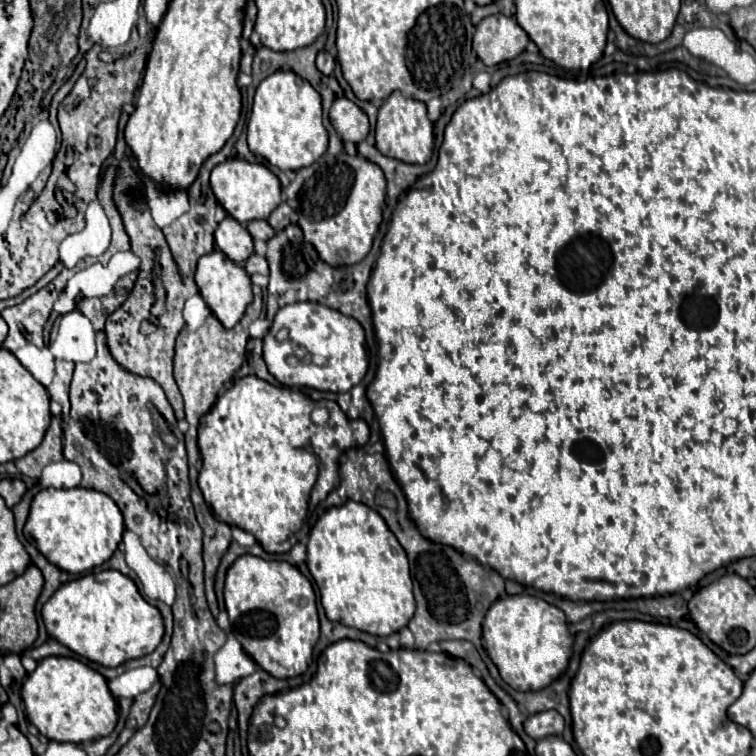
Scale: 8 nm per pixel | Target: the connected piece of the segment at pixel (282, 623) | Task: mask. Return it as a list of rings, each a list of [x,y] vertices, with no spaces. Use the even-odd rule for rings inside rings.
[[[240,555],[226,573],[224,603],[230,617],[232,635],[264,671],[276,679],[288,679],[298,677],[308,669],[312,649],[320,637],[320,623],[312,583],[298,571],[298,567],[288,561],[266,561],[256,555]]]

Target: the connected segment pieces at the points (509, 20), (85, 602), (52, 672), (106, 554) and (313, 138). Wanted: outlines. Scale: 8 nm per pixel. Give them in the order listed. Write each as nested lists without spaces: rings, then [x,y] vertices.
[[[490,15],[478,23],[472,47],[484,65],[492,67],[518,57],[526,49],[528,41],[526,31],[514,17]]]
[[[112,569],[88,573],[64,583],[60,591],[44,603],[42,619],[50,637],[106,667],[118,667],[130,659],[152,653],[164,637],[164,619],[158,607],[140,595],[130,577]]]
[[[46,657],[42,661],[38,661],[38,667],[34,673],[30,673],[24,681],[22,687],[22,701],[26,707],[26,715],[30,719],[30,723],[48,739],[54,741],[68,741],[68,743],[86,743],[86,741],[94,741],[98,737],[106,737],[112,733],[112,729],[116,727],[118,721],[118,713],[116,713],[116,699],[112,697],[112,693],[108,691],[108,681],[104,679],[104,675],[100,675],[96,669],[84,665],[78,659],[72,657]]]
[[[84,487],[74,489],[42,489],[30,507],[24,527],[40,549],[40,553],[58,569],[82,573],[100,567],[112,557],[124,533],[124,517],[118,505],[104,493]]]
[[[276,71],[256,89],[252,115],[248,119],[248,147],[282,171],[310,167],[328,149],[328,131],[322,123],[322,97],[294,71]]]

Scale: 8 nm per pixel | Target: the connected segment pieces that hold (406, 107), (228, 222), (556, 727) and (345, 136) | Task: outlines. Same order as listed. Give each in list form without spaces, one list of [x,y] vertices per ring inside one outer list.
[[[394,91],[378,111],[376,147],[382,155],[388,155],[404,163],[424,165],[426,161],[430,161],[434,147],[434,133],[432,133],[432,121],[428,119],[426,113],[426,105],[416,99],[406,99],[400,91]]]
[[[226,215],[224,221],[218,225],[214,239],[216,239],[218,249],[226,253],[236,265],[244,265],[244,261],[254,253],[252,235],[242,223],[232,219],[230,215]]]
[[[550,709],[550,711],[540,711],[540,713],[534,713],[530,715],[526,721],[524,721],[524,729],[526,733],[532,737],[532,739],[542,739],[544,735],[562,735],[562,729],[564,729],[564,717]]]
[[[340,97],[334,101],[334,105],[330,109],[330,121],[342,141],[360,143],[366,139],[366,135],[370,131],[368,115],[354,101],[350,101],[346,97]]]

